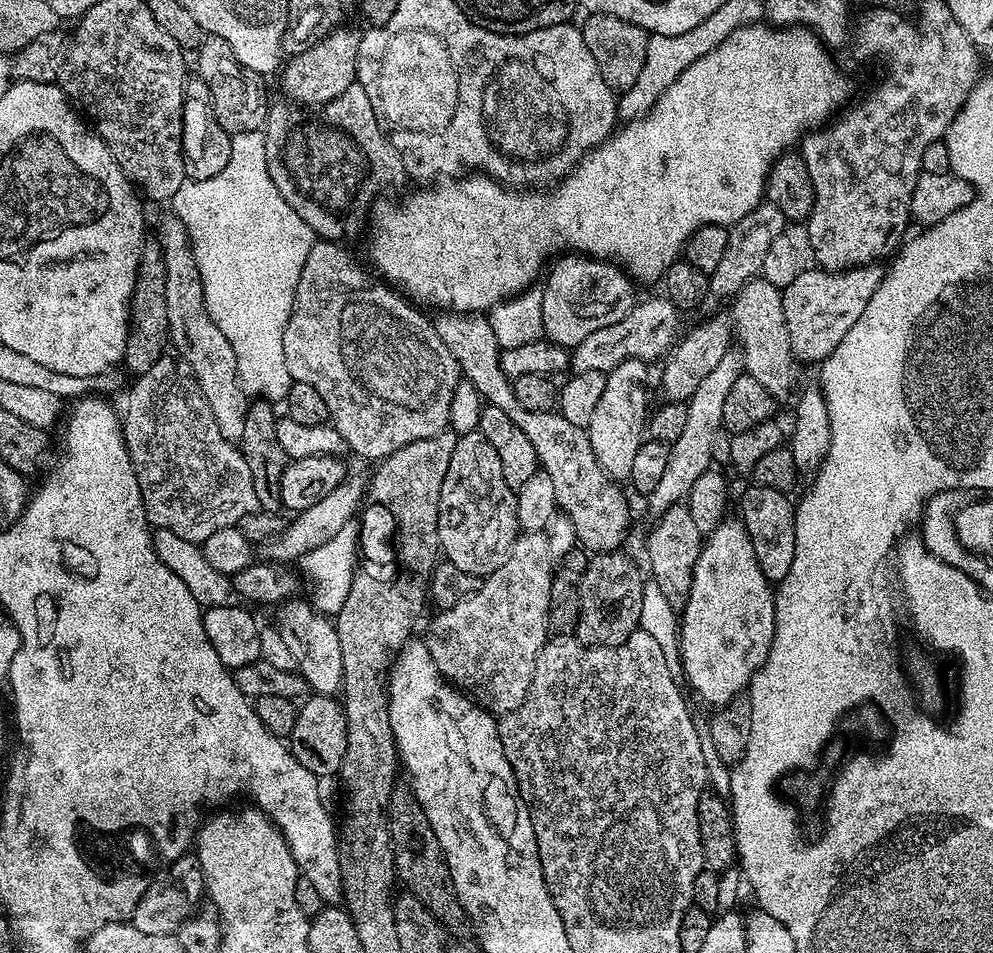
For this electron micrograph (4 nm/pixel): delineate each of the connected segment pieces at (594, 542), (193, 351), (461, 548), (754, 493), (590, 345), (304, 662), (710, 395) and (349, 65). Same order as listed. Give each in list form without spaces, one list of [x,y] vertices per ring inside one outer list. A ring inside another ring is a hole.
[[[440,310],[435,313],[432,325],[438,330],[438,338],[446,342],[446,350],[450,350],[459,364],[461,377],[472,384],[488,404],[506,410],[518,430],[530,438],[537,461],[554,482],[559,511],[567,513],[574,522],[577,541],[592,554],[617,551],[628,532],[628,500],[620,489],[623,487],[605,474],[594,454],[594,446],[590,446],[587,431],[574,426],[574,422],[567,420],[559,410],[539,412],[526,410],[526,406],[519,404],[508,376],[502,374],[502,349],[498,346],[498,338],[494,338],[494,330],[490,330],[487,315]]]
[[[168,214],[161,222],[158,243],[166,266],[166,313],[169,318],[168,335],[171,347],[176,347],[173,348],[175,355],[190,362],[194,378],[198,378],[198,386],[202,386],[202,398],[210,402],[210,410],[214,414],[214,422],[218,422],[222,438],[238,442],[242,438],[242,430],[246,427],[246,410],[250,398],[240,384],[238,358],[234,358],[234,346],[230,346],[226,334],[222,334],[218,326],[214,326],[214,318],[210,318],[206,310],[202,278],[194,262],[192,243],[186,226],[182,226],[175,214]]]
[[[478,430],[463,433],[454,446],[454,454],[450,454],[446,482],[442,482],[440,491],[438,538],[443,559],[458,566],[458,570],[466,570],[466,574],[486,577],[506,562],[519,528],[516,492],[502,474],[502,461],[494,446]]]
[[[755,482],[740,496],[739,519],[748,531],[750,542],[754,546],[754,555],[762,574],[771,582],[778,582],[790,574],[790,565],[794,562],[794,530],[796,529],[796,504],[786,492],[779,492],[770,486]]]
[[[667,298],[660,300],[641,299],[618,322],[610,326],[602,326],[602,330],[594,330],[587,338],[582,338],[570,352],[570,368],[573,373],[586,370],[598,370],[607,373],[614,370],[627,360],[643,360],[645,362],[659,361],[672,351],[678,337],[681,335],[681,313]]]
[[[293,598],[284,601],[275,609],[278,621],[278,627],[287,649],[294,656],[294,662],[299,675],[303,676],[307,687],[313,693],[321,696],[335,697],[341,691],[344,682],[344,671],[342,670],[342,646],[338,646],[338,634],[336,633],[335,623],[325,613],[317,612],[315,607],[307,599]]]
[[[730,350],[722,354],[722,362],[718,362],[718,366],[714,366],[714,370],[706,374],[706,379],[698,386],[698,390],[694,390],[692,397],[686,401],[688,409],[682,434],[678,434],[678,438],[670,445],[670,459],[666,471],[658,481],[658,486],[654,486],[654,490],[646,496],[653,517],[659,518],[666,510],[687,501],[694,482],[698,482],[699,476],[706,474],[706,470],[713,467],[710,446],[714,434],[722,428],[724,418],[722,406],[726,406],[726,394],[730,394],[730,386],[734,386],[734,382],[738,382],[738,378],[743,375],[745,375],[743,352]]]
[[[348,27],[335,28],[317,44],[310,46],[310,50],[302,50],[302,54],[291,57],[283,65],[284,77],[281,78],[280,84],[284,87],[283,95],[291,103],[301,106],[322,106],[326,102],[338,98],[338,94],[342,94],[342,90],[346,90],[346,86],[356,83],[361,33]]]

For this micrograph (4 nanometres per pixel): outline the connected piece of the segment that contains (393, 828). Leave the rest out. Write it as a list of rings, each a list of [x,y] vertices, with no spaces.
[[[396,786],[392,789],[392,800],[388,804],[388,829],[392,835],[392,853],[399,883],[408,884],[407,891],[416,896],[418,902],[422,902],[422,906],[426,906],[426,910],[430,910],[430,914],[445,929],[452,930],[465,923],[464,907],[457,902],[456,894],[450,887],[450,870],[438,842],[438,834],[434,834],[434,826],[430,826],[430,818],[426,818],[411,787]]]

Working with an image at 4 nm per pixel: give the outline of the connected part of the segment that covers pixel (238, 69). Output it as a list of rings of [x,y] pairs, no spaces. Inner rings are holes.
[[[205,35],[199,48],[195,49],[196,72],[195,75],[210,90],[214,118],[218,118],[218,126],[229,134],[237,132],[259,132],[263,129],[270,107],[270,99],[264,93],[264,84],[261,73],[244,68],[234,58],[234,50],[230,50],[230,42],[226,38]]]

